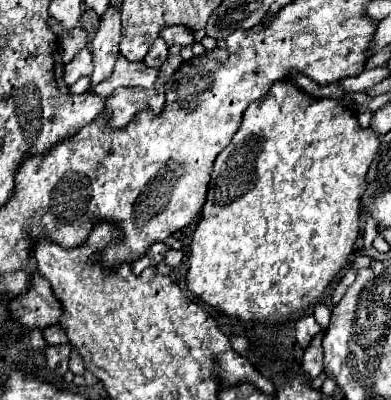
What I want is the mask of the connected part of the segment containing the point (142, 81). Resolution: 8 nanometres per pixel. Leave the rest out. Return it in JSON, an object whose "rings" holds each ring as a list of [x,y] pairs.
{"rings":[[[119,56],[113,68],[113,74],[91,86],[91,92],[97,96],[111,96],[119,86],[139,86],[139,88],[153,88],[158,78],[159,70],[149,68],[143,61],[129,62],[123,56]]]}

